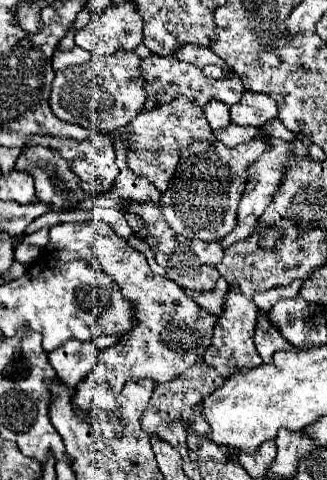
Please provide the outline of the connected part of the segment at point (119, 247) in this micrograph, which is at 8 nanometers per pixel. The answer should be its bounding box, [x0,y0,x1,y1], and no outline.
[46,220,218,418]

